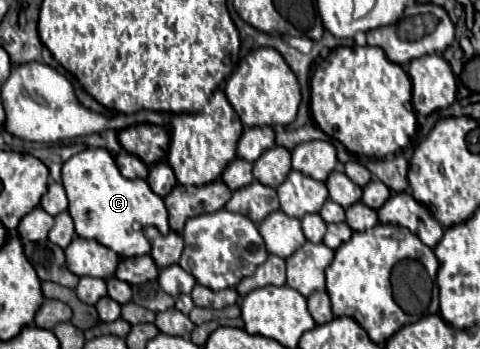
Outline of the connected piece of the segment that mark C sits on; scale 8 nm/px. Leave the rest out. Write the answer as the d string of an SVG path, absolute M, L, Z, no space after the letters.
M87 148L71 156L61 168L61 178L77 236L97 240L121 258L149 254L149 240L145 236L147 226L155 226L163 236L171 230L163 198L157 196L145 180L121 176L113 156L105 148Z

